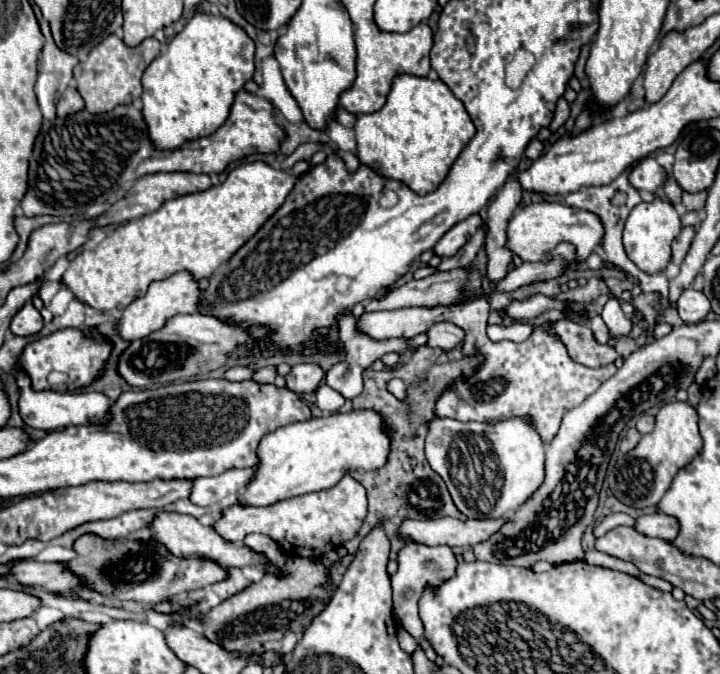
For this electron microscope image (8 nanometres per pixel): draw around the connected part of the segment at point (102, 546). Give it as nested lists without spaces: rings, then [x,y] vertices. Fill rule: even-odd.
[[[82,534],[74,540],[74,552],[78,554],[66,562],[66,570],[76,574],[84,590],[96,592],[106,600],[138,602],[142,606],[154,606],[162,600],[190,592],[196,588],[210,586],[224,580],[228,574],[212,560],[204,558],[178,558],[164,544],[156,540],[104,540],[96,534]],[[178,574],[182,574],[178,578]]]

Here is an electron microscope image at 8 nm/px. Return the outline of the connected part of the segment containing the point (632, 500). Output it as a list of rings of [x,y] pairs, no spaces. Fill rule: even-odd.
[[[668,402],[656,414],[656,426],[650,434],[644,434],[638,446],[622,454],[608,474],[610,492],[626,506],[648,508],[656,506],[660,498],[670,488],[676,472],[684,468],[702,448],[702,438],[698,432],[698,414],[688,402]]]

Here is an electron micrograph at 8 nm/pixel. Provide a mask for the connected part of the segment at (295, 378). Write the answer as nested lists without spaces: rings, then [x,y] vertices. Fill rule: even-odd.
[[[296,364],[286,374],[286,388],[298,394],[314,392],[324,378],[324,372],[316,364]]]

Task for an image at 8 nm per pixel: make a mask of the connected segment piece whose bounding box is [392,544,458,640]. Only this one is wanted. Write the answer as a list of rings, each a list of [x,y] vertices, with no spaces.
[[[406,544],[398,556],[398,572],[392,576],[392,598],[394,614],[402,622],[402,628],[408,630],[416,640],[424,638],[424,630],[418,618],[418,600],[424,584],[436,584],[436,580],[446,580],[456,572],[456,558],[448,546],[424,546],[424,544]]]

